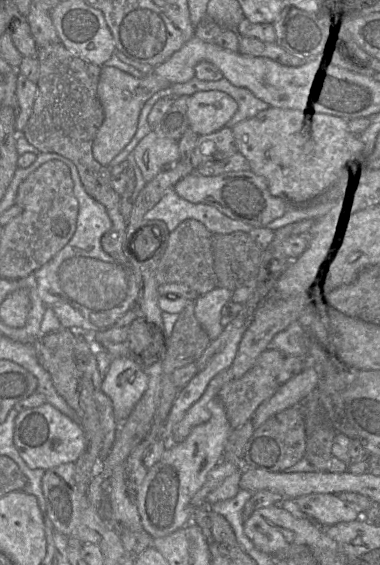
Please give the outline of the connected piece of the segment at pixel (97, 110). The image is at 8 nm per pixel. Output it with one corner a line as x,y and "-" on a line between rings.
61,42
39,46
39,77
32,114
21,133
41,153
57,153
71,160
85,191
101,203
112,221
112,227
101,238
103,250
118,263
128,266
122,249
127,221
120,212
120,195
111,186
111,173
93,156
96,134
104,121
104,112
97,96
101,66
84,61
68,51

